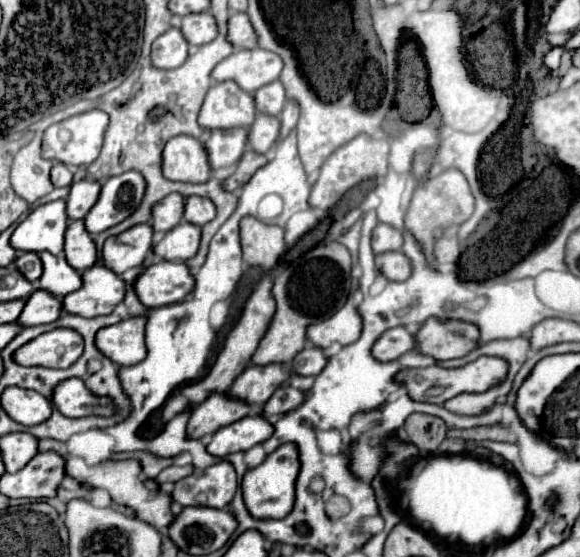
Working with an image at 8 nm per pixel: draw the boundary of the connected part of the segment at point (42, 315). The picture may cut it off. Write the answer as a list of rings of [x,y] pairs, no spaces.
[[[39,289],[27,297],[17,323],[21,323],[23,327],[53,323],[59,317],[59,313],[61,313],[61,299]]]

